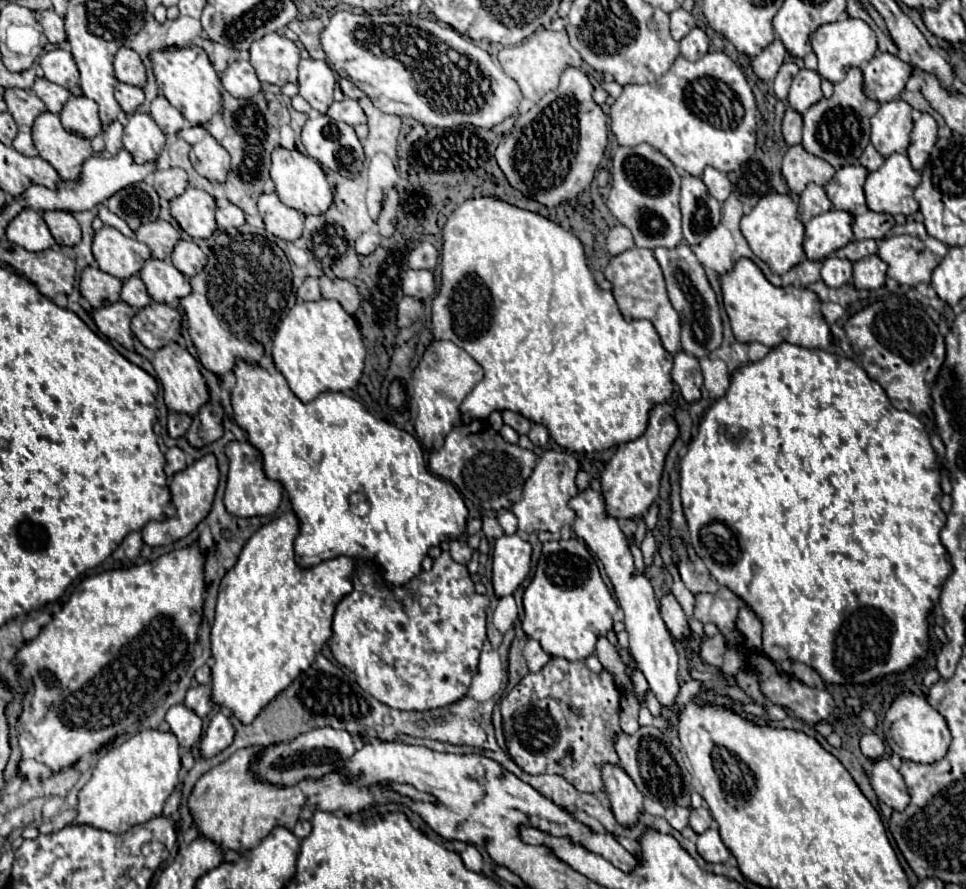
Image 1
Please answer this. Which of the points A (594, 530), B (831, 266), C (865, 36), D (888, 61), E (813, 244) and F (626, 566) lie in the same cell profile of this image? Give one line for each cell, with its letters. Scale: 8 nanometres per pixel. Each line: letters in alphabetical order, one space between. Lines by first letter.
A F
B
C
D
E

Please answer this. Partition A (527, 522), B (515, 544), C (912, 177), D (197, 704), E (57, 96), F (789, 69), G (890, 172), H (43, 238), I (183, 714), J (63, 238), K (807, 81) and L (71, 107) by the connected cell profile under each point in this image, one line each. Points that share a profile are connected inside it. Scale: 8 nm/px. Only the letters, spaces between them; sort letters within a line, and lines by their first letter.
A
B
C G
D
E
F
H
I
J
K
L

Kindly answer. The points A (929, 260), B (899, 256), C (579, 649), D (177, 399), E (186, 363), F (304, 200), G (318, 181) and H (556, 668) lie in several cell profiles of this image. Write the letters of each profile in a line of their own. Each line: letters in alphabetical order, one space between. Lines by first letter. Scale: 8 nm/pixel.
A B
C
D E
F G
H

